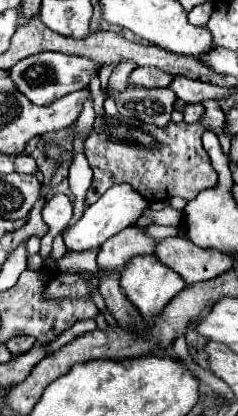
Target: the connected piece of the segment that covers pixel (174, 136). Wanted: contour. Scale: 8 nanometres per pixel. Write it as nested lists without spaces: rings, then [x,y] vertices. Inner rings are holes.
[[[120,114],[96,116],[86,138],[86,158],[94,170],[92,186],[86,192],[86,204],[94,204],[114,184],[130,184],[148,202],[170,200],[172,196],[192,200],[198,192],[214,188],[218,184],[218,174],[202,146],[202,134],[206,130],[208,128],[200,120],[192,124],[170,122],[166,128],[154,128]]]

